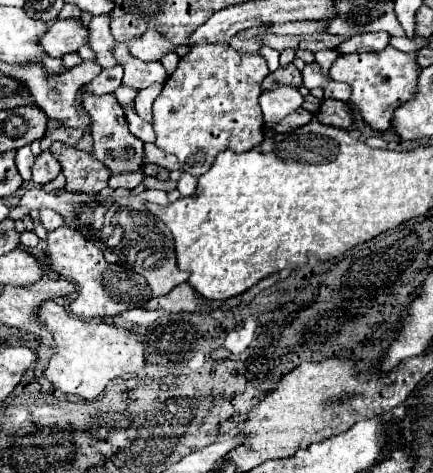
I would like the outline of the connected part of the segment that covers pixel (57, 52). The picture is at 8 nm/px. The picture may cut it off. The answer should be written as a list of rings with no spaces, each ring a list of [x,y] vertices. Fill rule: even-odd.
[[[65,19],[55,21],[49,31],[41,37],[41,47],[51,57],[63,57],[67,53],[75,53],[89,41],[89,29],[81,23],[81,19]]]

